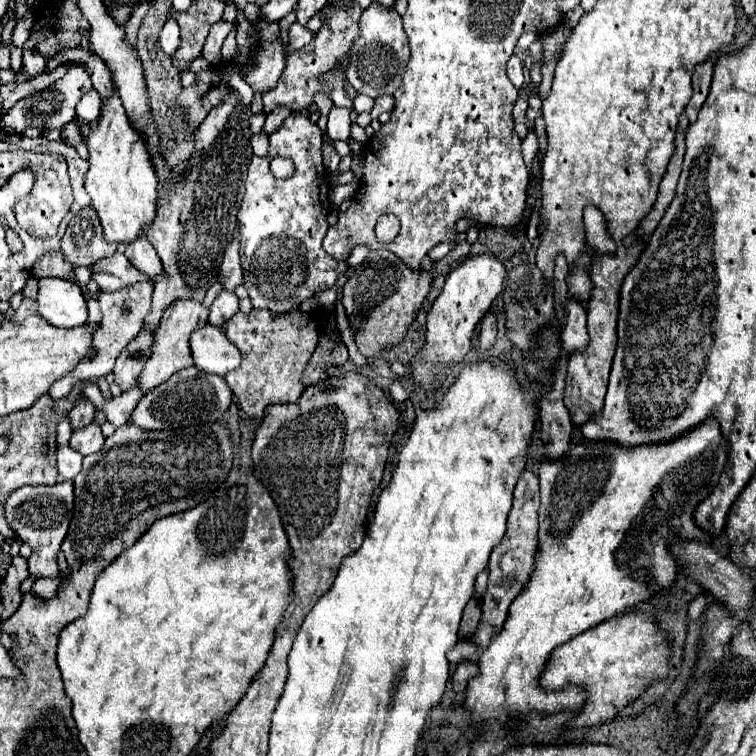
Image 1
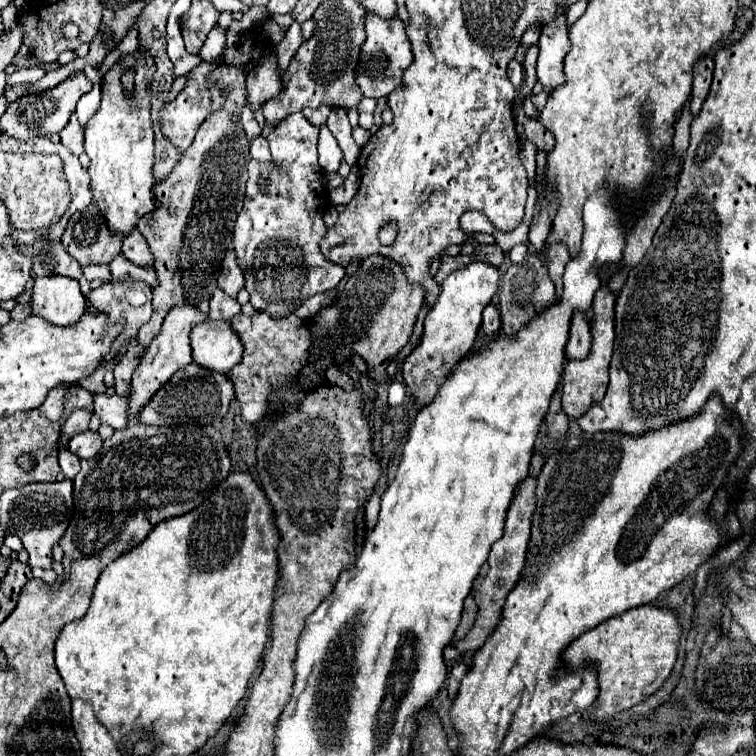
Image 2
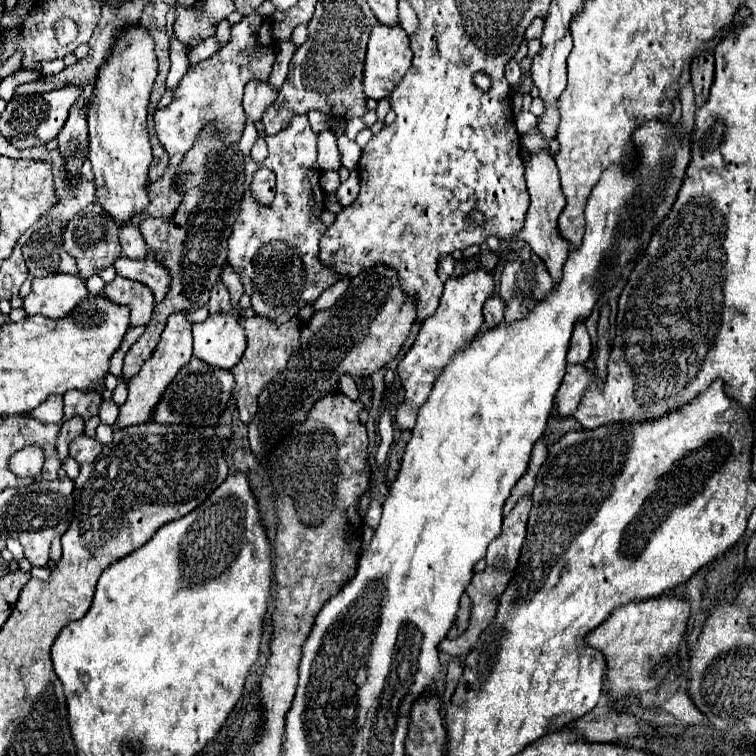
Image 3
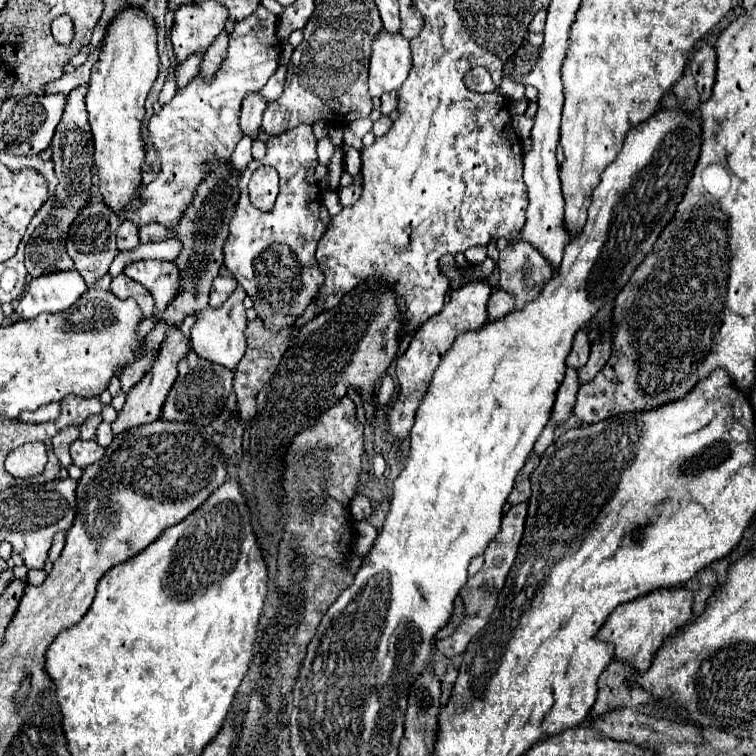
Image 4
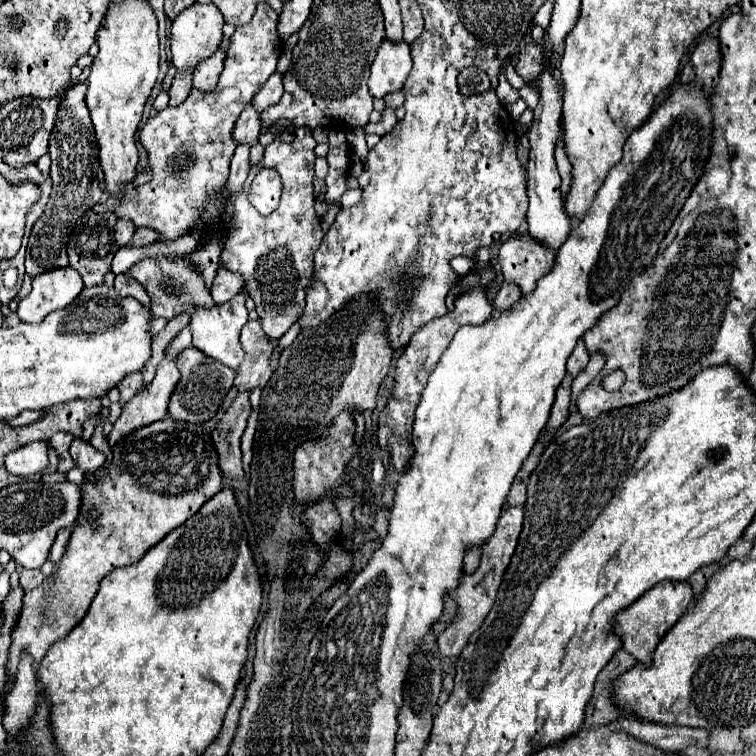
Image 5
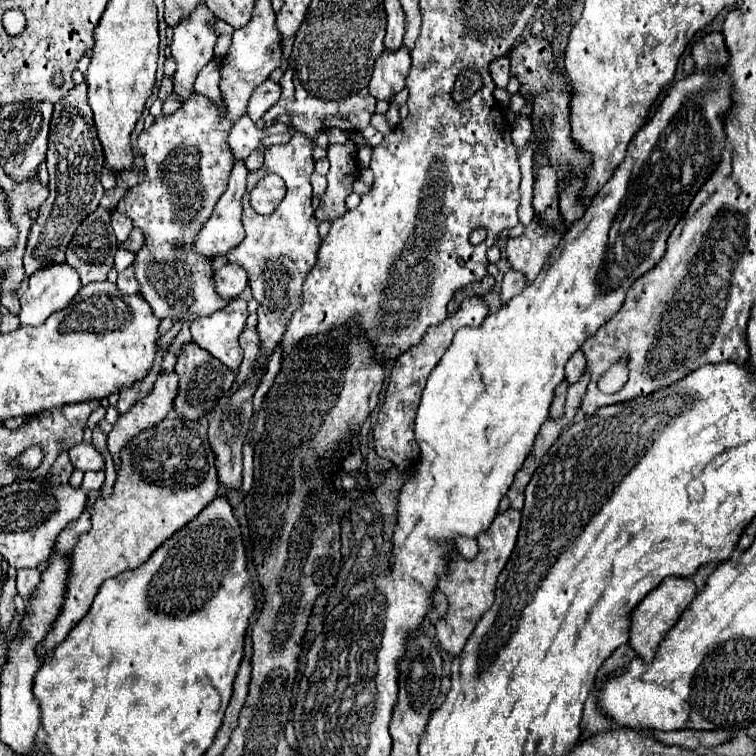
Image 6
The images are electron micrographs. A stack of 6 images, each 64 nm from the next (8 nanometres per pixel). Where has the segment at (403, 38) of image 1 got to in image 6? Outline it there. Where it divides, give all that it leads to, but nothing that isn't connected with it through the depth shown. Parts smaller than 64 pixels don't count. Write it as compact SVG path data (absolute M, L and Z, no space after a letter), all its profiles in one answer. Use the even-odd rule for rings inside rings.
M400 46L398 50L384 50L374 64L370 78L370 94L376 100L390 100L404 88L404 80L410 72L410 50Z

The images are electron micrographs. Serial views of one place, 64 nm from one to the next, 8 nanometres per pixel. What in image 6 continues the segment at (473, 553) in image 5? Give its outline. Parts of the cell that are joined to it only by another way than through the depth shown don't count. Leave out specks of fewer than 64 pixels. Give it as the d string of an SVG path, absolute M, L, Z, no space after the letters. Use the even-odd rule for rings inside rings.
M458 538L456 542L464 560L472 560L478 554L478 542L474 538Z

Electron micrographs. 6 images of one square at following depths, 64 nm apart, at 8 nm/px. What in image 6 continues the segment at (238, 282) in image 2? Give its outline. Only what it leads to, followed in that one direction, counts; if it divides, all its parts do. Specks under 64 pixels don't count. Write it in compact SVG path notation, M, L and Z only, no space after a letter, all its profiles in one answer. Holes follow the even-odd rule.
M234 298L232 302L228 302L226 308L210 316L196 318L192 322L192 342L236 372L242 362L242 348L238 344L238 336L246 326L246 318L246 300Z

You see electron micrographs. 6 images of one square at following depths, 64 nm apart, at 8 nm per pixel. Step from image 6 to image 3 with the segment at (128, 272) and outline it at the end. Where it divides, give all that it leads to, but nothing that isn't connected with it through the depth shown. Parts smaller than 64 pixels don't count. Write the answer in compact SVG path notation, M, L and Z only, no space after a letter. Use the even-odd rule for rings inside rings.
M116 276L110 284L106 284L96 296L104 296L106 300L114 304L122 304L130 308L130 328L146 326L152 318L152 306L154 306L154 294L148 286L126 280Z

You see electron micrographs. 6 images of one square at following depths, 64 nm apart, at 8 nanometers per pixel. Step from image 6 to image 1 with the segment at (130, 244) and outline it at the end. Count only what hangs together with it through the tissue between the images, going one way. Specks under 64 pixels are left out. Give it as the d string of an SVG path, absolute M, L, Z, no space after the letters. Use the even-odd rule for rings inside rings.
M232 92L224 104L214 106L196 130L196 152L186 164L190 170L186 184L176 176L174 192L166 194L164 188L160 190L156 220L144 234L158 252L164 274L154 284L152 310L144 322L146 328L156 328L164 308L174 300L192 298L202 302L206 290L218 278L220 256L224 256L224 248L228 240L232 240L238 224L236 214L244 194L244 168L254 156L250 148L250 116L252 110L242 104L236 92Z

